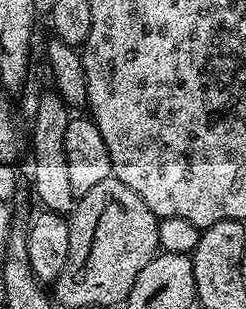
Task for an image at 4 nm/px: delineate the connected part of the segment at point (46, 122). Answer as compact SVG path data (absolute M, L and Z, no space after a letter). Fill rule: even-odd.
M50 92L38 102L34 110L34 127L28 130L28 154L34 157L30 174L34 177L34 194L45 209L63 216L74 209L76 195L68 177L68 160L64 156L64 131L68 129L72 114L57 93Z

